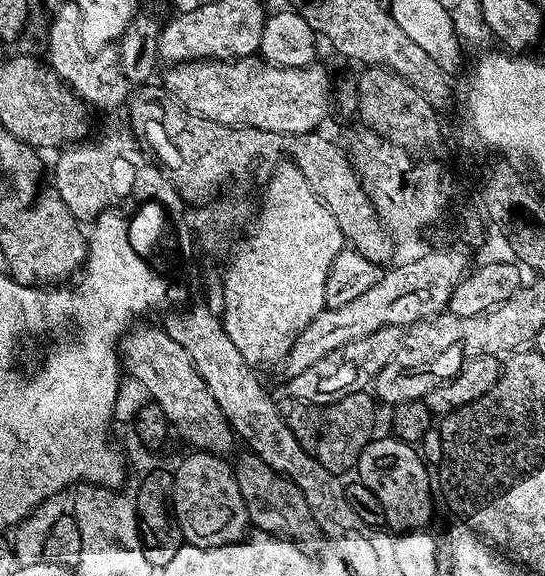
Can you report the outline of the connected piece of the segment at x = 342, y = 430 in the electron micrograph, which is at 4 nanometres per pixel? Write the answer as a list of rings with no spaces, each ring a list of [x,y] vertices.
[[[365,390],[348,393],[342,400],[328,405],[310,405],[285,396],[279,402],[279,407],[284,422],[294,432],[303,449],[326,471],[336,476],[344,475],[348,470],[351,472],[362,451],[373,440],[377,406],[375,398]]]

